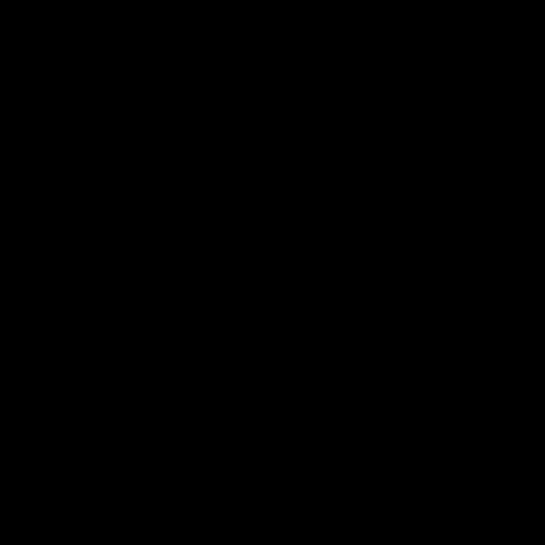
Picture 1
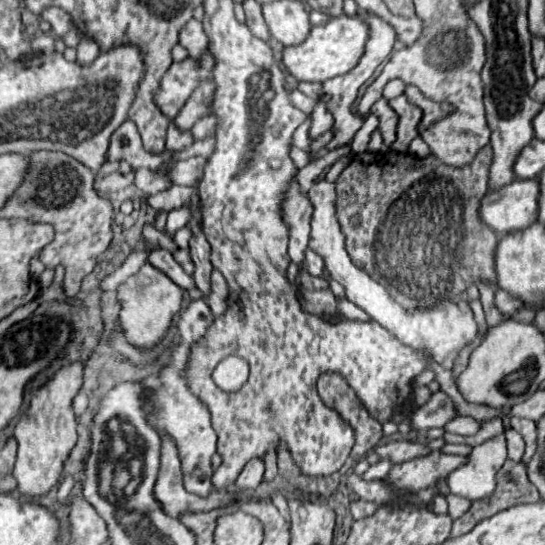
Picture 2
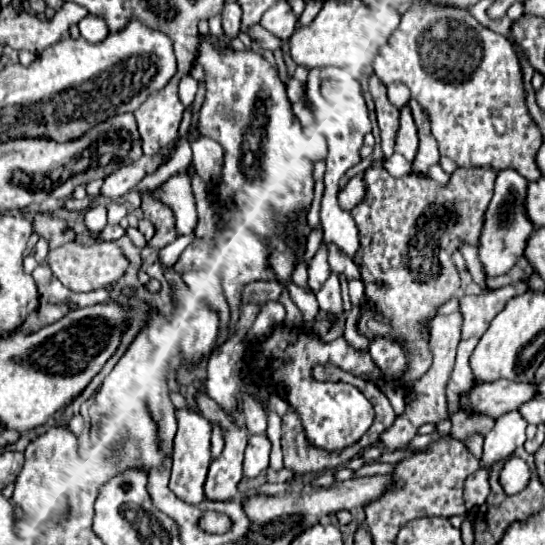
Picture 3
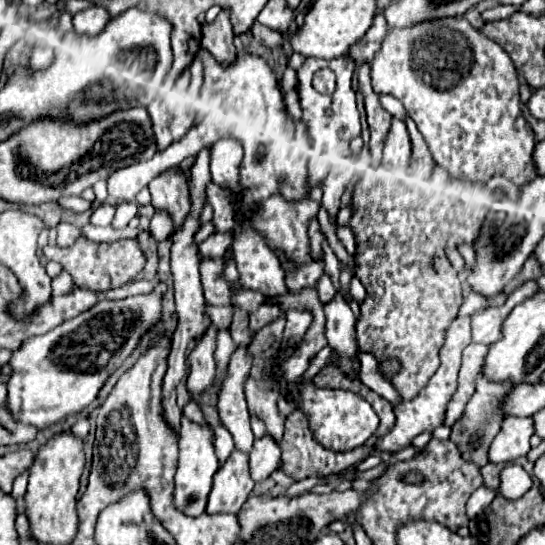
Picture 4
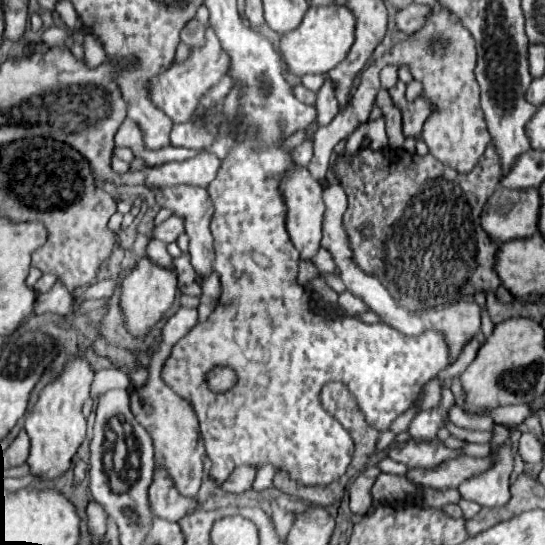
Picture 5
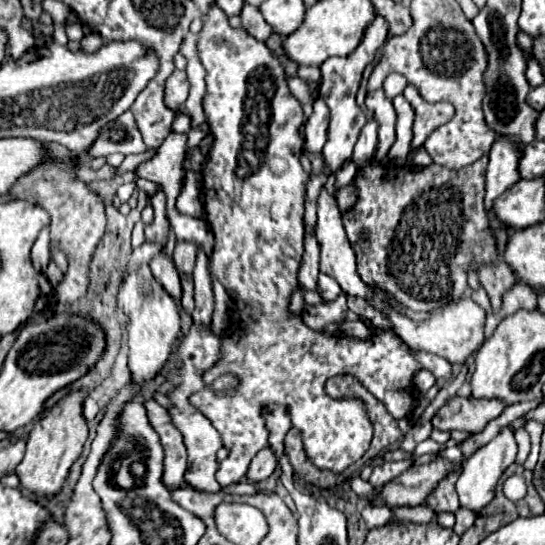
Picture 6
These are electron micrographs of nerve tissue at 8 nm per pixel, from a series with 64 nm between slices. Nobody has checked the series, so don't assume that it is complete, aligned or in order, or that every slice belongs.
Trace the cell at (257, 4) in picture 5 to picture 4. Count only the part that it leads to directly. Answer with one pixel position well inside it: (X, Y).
(263, 34)

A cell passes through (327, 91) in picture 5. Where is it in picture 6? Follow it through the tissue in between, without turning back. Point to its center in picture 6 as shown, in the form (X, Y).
(317, 128)

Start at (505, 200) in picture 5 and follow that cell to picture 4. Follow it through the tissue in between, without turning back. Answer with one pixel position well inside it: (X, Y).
(544, 200)

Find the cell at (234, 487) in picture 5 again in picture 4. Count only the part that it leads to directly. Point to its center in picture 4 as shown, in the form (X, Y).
(265, 455)

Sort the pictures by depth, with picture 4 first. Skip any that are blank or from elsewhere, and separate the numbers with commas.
4, 3, 6, 2, 5

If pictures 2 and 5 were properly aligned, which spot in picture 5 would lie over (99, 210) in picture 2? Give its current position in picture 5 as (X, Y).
(93, 209)

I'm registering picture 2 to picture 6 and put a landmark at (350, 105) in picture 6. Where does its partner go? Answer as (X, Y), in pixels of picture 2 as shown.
(348, 113)

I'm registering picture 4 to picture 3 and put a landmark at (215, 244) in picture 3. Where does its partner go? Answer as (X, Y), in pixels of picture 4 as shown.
(223, 240)

